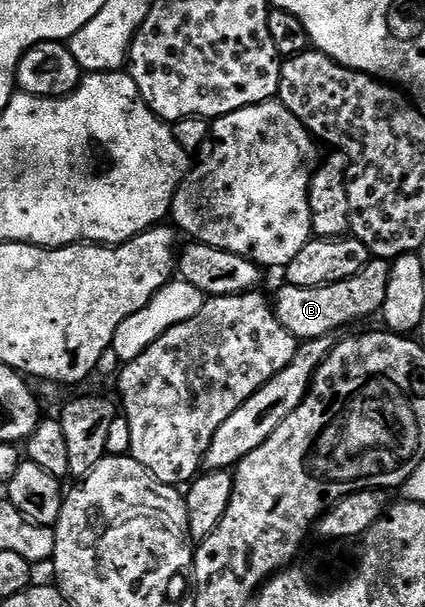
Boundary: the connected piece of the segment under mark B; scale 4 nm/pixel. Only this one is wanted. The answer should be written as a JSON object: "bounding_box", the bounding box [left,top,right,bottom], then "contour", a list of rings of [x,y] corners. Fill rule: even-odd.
{"bounding_box":[274,258,390,340],"contour":[[[373,258],[350,280],[335,282],[318,288],[298,288],[281,285],[281,290],[274,298],[274,309],[282,328],[290,332],[297,340],[310,338],[327,338],[335,335],[335,330],[360,322],[371,314],[379,315],[384,309],[386,284],[390,284],[390,265],[383,258]]]}

